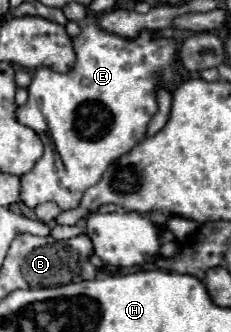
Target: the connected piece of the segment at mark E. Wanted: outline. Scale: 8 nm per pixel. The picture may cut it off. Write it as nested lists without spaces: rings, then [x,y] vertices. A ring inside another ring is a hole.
[[[88,16],[78,22],[82,34],[74,38],[76,64],[68,74],[54,70],[38,68],[34,82],[28,86],[28,102],[16,108],[16,118],[20,124],[32,128],[44,140],[44,153],[36,166],[20,178],[20,200],[28,208],[36,208],[42,202],[56,202],[62,210],[76,208],[83,193],[100,180],[104,170],[122,154],[130,152],[146,136],[148,122],[154,114],[150,112],[148,90],[156,88],[160,80],[170,84],[174,76],[172,64],[176,60],[176,44],[168,38],[152,38],[152,32],[140,32],[138,38],[120,38],[96,28],[96,16]],[[136,88],[146,88],[144,94],[138,94]]]

